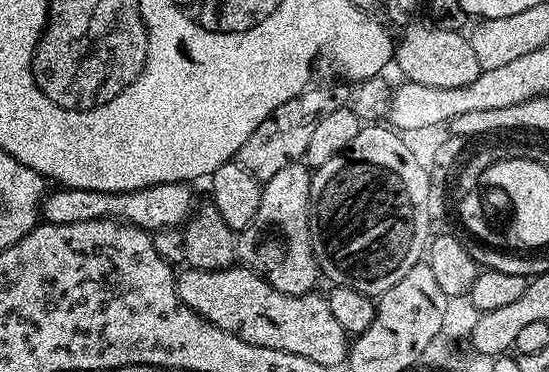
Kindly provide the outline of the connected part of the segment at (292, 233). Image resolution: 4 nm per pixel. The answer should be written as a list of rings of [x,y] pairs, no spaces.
[[[301,160],[287,164],[287,168],[275,172],[275,176],[271,176],[271,180],[262,185],[261,203],[259,212],[255,212],[255,220],[246,230],[240,231],[236,239],[236,257],[284,294],[310,293],[316,287],[313,285],[316,284],[317,278],[319,279],[317,258],[313,254],[313,231],[309,229],[312,179],[310,167]]]

